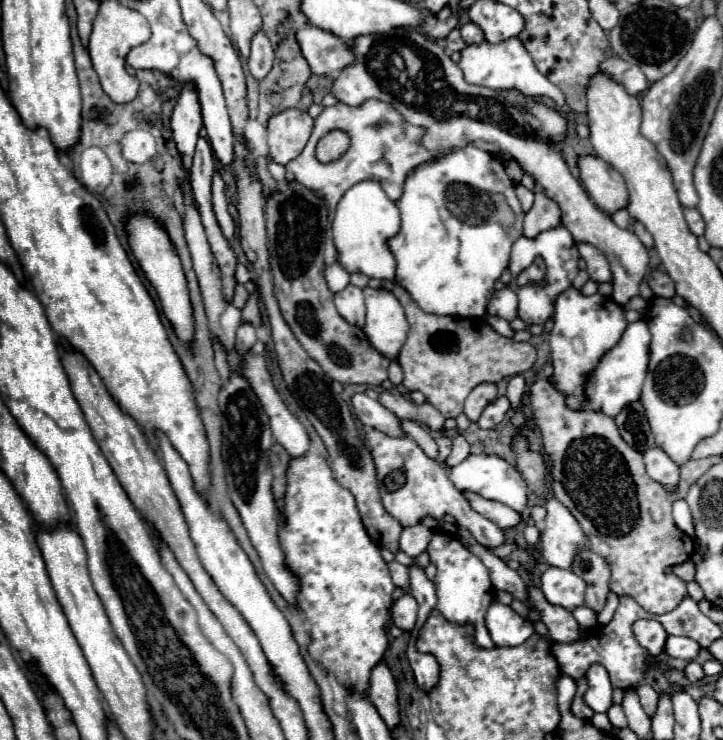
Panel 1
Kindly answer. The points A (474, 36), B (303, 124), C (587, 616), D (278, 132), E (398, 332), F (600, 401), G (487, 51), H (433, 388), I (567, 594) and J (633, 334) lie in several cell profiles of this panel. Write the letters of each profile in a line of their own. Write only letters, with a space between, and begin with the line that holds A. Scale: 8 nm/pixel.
A
B D
C
E
F J
G
H
I

